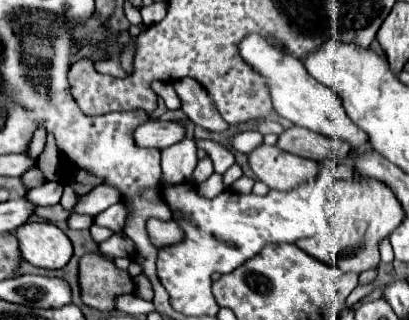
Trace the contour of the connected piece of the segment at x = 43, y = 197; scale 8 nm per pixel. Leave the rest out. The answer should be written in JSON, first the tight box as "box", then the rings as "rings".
{"box":[25,182,63,206],"rings":[[[47,182],[45,186],[27,190],[25,198],[29,198],[35,206],[53,206],[53,204],[59,204],[61,194],[63,194],[61,182]]]}

